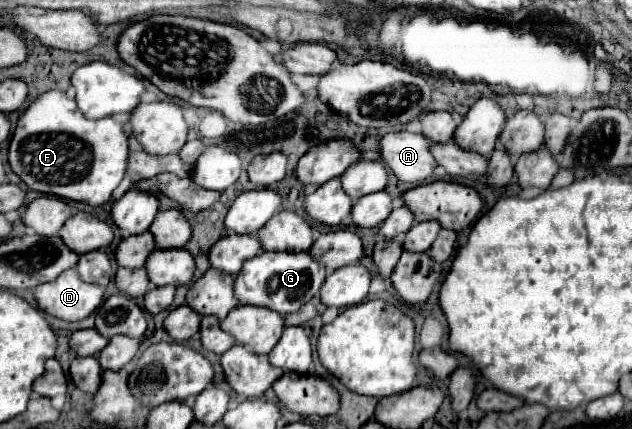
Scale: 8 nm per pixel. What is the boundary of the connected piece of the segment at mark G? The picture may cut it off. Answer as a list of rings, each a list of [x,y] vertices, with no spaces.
[[[262,252],[244,264],[236,276],[236,298],[240,304],[266,306],[280,314],[300,310],[308,300],[312,300],[326,280],[324,266],[310,256],[310,252]]]

